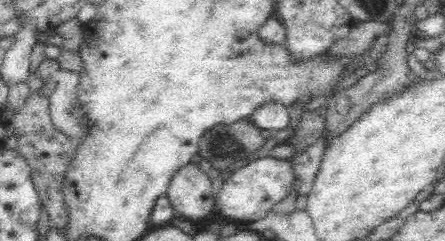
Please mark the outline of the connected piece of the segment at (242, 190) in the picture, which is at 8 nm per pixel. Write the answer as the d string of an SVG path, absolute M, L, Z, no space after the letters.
M266 156L230 172L218 190L217 210L232 222L252 222L262 218L275 204L290 194L293 183L292 165L288 159Z

